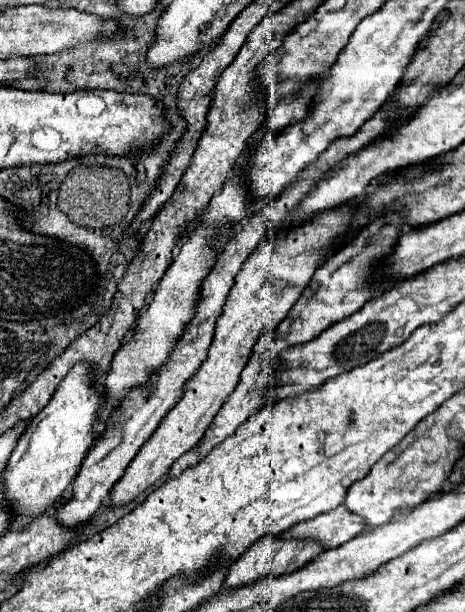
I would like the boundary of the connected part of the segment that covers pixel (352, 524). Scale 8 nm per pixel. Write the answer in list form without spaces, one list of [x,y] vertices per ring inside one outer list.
[[[339,506],[323,516],[305,520],[303,524],[297,524],[285,530],[279,538],[281,540],[317,540],[325,548],[335,548],[355,538],[363,530],[365,530],[363,520],[359,520],[359,516],[351,516],[351,512],[345,506]]]

